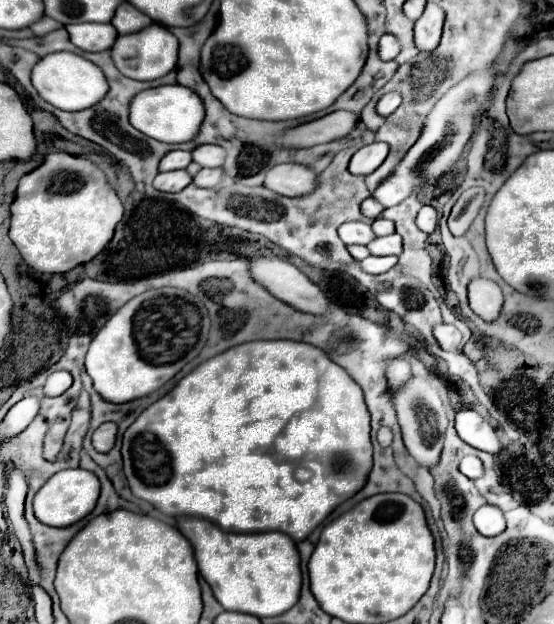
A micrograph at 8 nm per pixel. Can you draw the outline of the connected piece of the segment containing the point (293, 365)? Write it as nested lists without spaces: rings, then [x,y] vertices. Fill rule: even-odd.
[[[292,340],[246,342],[196,366],[188,376],[184,376],[176,384],[174,390],[170,390],[164,398],[148,406],[136,418],[136,422],[124,432],[124,438],[122,438],[124,472],[132,494],[140,500],[150,502],[166,516],[204,518],[220,526],[224,532],[278,530],[294,538],[294,542],[302,542],[312,534],[312,530],[318,524],[322,524],[322,520],[338,504],[352,498],[366,484],[372,468],[372,442],[368,436],[368,428],[370,428],[370,414],[362,396],[362,388],[358,388],[358,384],[350,378],[350,374],[342,366],[332,362],[320,348],[304,342],[292,342]],[[178,480],[186,480],[186,488],[190,488],[190,496],[194,496],[194,500],[182,500],[182,488],[178,488]]]

